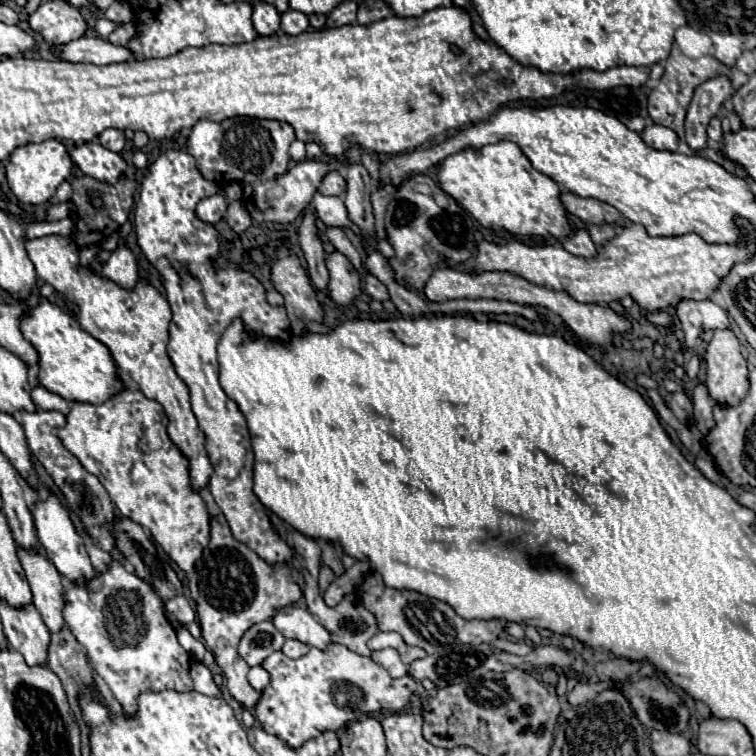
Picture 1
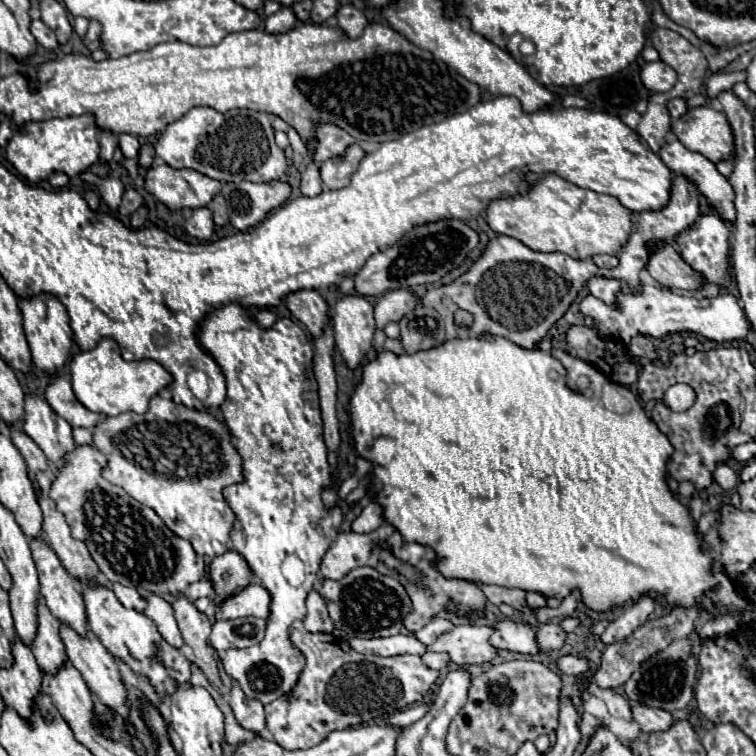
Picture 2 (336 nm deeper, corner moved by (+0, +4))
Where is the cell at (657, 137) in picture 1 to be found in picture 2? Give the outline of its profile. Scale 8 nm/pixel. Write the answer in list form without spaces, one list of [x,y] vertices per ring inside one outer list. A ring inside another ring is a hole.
[[[677,139],[663,145],[659,157],[675,175],[683,175],[687,181],[695,183],[713,211],[719,211],[719,215],[723,215],[727,223],[735,223],[735,191],[729,185],[729,179],[717,171],[713,161],[689,151]]]

